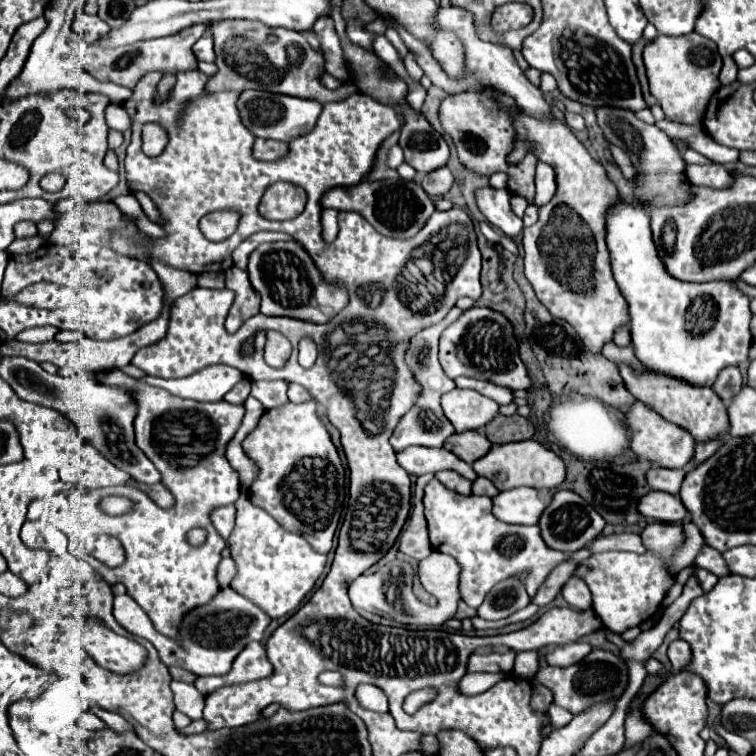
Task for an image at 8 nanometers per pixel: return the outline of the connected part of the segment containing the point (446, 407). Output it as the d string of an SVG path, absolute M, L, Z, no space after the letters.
M453 389L445 393L441 397L441 407L459 433L481 429L499 413L499 403L471 389Z

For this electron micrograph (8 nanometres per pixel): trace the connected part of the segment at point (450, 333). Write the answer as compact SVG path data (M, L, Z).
M471 307L463 311L461 317L443 331L439 341L439 363L451 379L465 375L505 385L513 391L529 389L533 385L519 357L519 343L513 333L513 325L503 313L497 313L489 307Z

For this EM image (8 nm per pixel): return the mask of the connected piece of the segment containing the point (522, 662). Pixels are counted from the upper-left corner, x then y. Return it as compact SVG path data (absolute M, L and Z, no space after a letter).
M523 651L515 659L513 675L523 677L523 679L531 679L537 669L539 669L539 651Z

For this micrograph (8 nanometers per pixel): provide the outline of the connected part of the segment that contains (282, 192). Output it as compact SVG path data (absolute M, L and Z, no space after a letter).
M275 183L271 185L259 203L259 213L271 221L295 219L303 213L307 203L307 193L293 183Z

